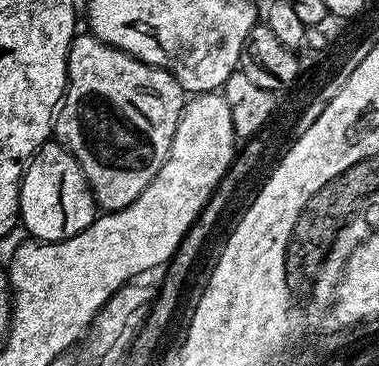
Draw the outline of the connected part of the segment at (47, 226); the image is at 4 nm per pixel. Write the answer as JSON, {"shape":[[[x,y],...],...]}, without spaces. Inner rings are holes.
{"shape":[[[56,141],[41,146],[29,160],[21,179],[19,223],[26,228],[28,234],[42,243],[62,243],[64,239],[75,237],[75,233],[83,233],[83,229],[87,229],[87,225],[91,225],[98,214],[97,202],[93,200],[93,191],[79,161],[75,161],[73,154]]]}

